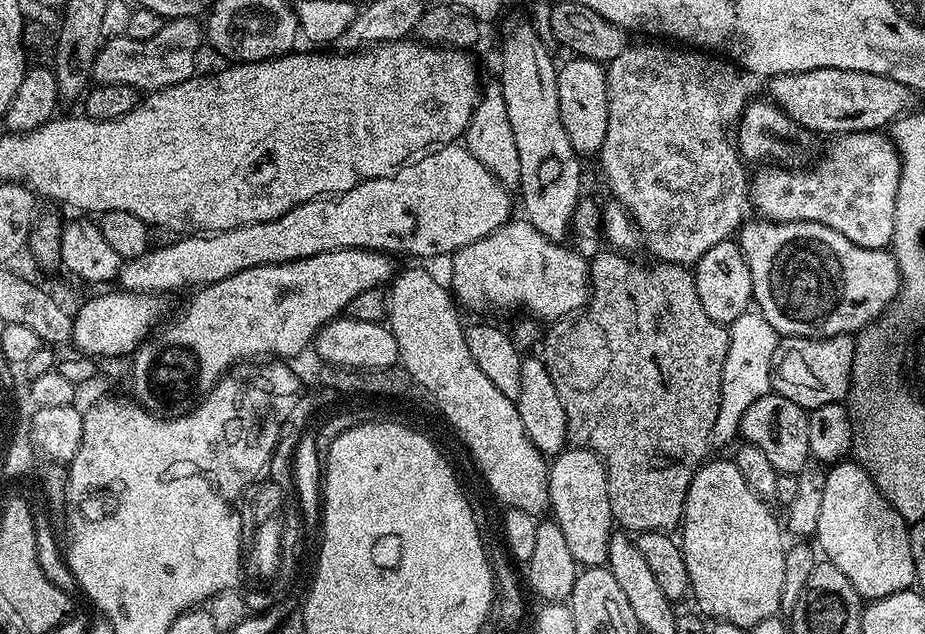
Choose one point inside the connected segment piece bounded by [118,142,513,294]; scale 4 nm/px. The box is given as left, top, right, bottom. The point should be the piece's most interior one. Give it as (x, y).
(432, 206)

